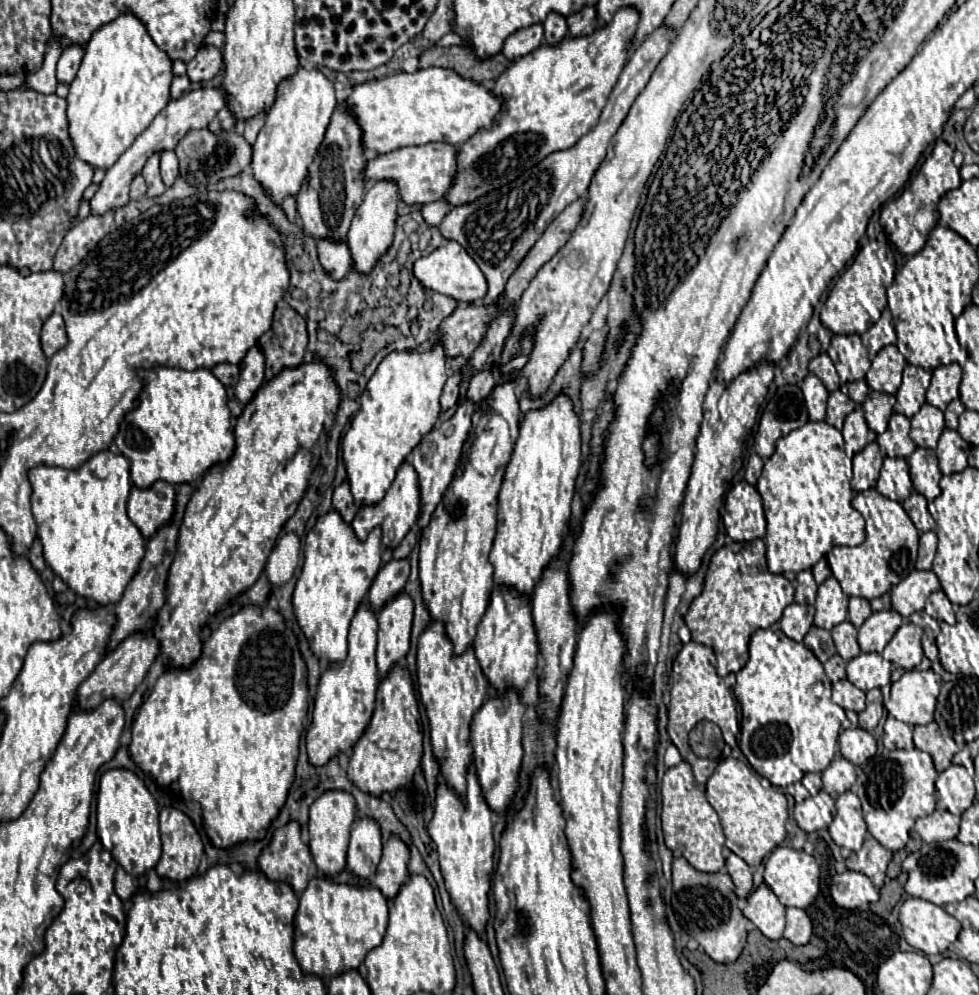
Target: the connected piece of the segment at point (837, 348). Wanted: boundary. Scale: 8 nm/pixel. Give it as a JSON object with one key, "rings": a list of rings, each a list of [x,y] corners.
{"rings":[[[857,334],[833,336],[827,354],[831,356],[831,360],[837,368],[841,382],[863,380],[871,366],[867,348],[863,346],[863,342]]]}

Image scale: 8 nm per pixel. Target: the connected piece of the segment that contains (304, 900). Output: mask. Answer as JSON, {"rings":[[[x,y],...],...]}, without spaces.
{"rings":[[[311,878],[309,886],[299,898],[295,914],[295,958],[303,972],[319,974],[323,978],[359,968],[363,954],[371,946],[379,946],[383,930],[387,928],[387,898],[375,886],[335,884],[329,878]]]}

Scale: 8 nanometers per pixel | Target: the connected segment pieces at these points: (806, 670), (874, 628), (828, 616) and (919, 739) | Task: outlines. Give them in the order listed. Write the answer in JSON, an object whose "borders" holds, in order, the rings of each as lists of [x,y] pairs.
{"borders":[[[[757,630],[749,640],[749,660],[737,672],[733,692],[743,714],[739,748],[759,776],[767,778],[773,786],[785,788],[801,780],[803,774],[823,772],[831,764],[845,712],[831,702],[831,682],[827,682],[823,664],[815,658],[815,654],[811,654],[811,650],[807,650],[805,644],[787,638],[781,630]]],[[[881,610],[873,612],[863,626],[859,628],[857,640],[861,646],[861,652],[881,652],[887,642],[893,638],[897,628],[901,626],[903,618],[895,610]]],[[[833,576],[827,578],[817,592],[815,626],[833,630],[837,624],[841,624],[847,618],[847,602],[849,598],[843,594],[839,582]]],[[[935,721],[925,726],[915,726],[913,742],[919,750],[925,750],[931,754],[937,772],[943,772],[952,763],[953,756],[960,751],[960,747],[953,738],[950,738],[950,742],[942,738]]]]}

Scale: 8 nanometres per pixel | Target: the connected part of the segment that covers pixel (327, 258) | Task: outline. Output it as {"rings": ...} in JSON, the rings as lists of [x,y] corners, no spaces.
{"rings":[[[319,238],[317,240],[317,250],[319,250],[319,262],[327,270],[327,274],[335,274],[335,278],[343,278],[347,270],[351,268],[351,252],[347,242],[331,240],[331,238]]]}

